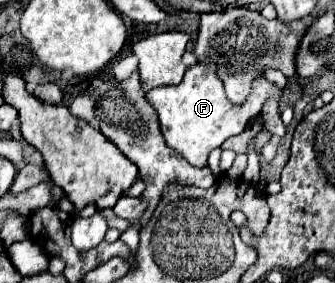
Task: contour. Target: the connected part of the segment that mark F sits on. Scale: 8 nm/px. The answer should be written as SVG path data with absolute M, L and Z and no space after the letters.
M196 63L192 65L182 83L176 87L156 87L148 91L148 101L154 105L160 127L166 139L166 145L176 149L186 161L194 167L204 167L208 153L216 147L220 147L226 139L240 135L248 123L262 111L264 103L268 99L280 99L282 89L278 89L274 83L266 81L264 75L260 75L256 81L252 81L252 91L248 99L240 105L230 103L230 99L224 93L224 85L220 77L216 75L214 63Z

